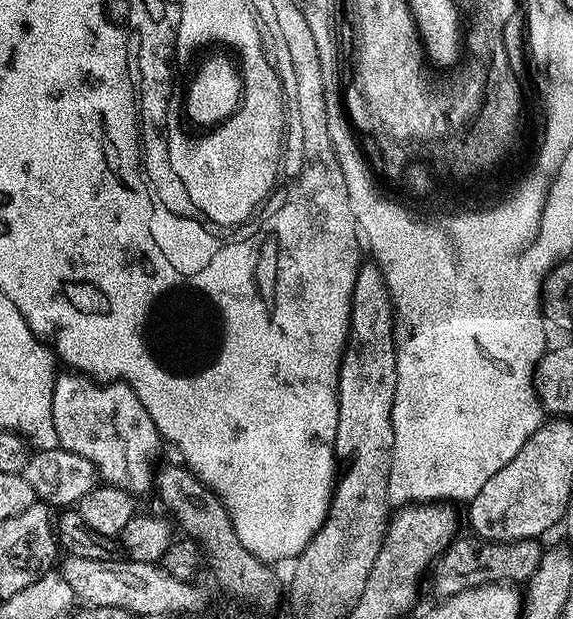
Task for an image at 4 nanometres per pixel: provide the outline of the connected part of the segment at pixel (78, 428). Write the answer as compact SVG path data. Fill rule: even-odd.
M77 372L62 373L55 377L52 388L52 424L56 424L58 446L92 460L92 464L98 469L99 479L103 483L119 486L120 489L127 490L135 496L151 493L154 485L152 469L155 465L154 457L157 456L158 449L164 446L164 439L159 434L156 424L152 424L152 416L148 416L144 404L140 404L136 392L127 382L103 384Z

